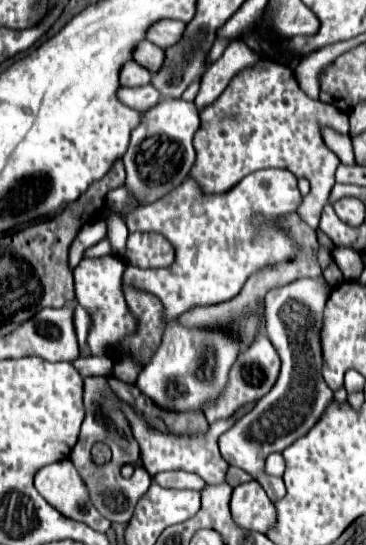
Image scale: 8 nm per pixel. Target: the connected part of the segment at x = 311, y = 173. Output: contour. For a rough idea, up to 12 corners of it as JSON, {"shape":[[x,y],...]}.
{"shape":[[286,64],[248,68],[206,108],[190,176],[226,192],[262,168],[310,182],[318,228],[338,156]]}

